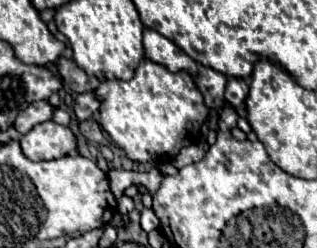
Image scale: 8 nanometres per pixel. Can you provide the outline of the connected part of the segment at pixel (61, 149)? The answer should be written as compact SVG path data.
M48 120L24 134L20 146L30 160L56 160L76 152L76 136L68 126Z

